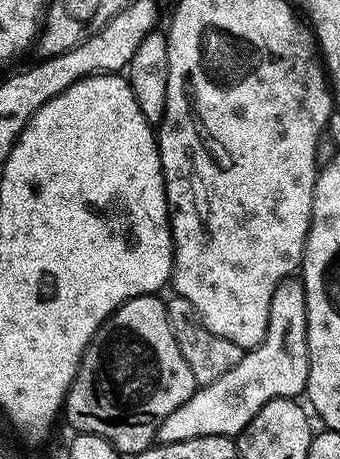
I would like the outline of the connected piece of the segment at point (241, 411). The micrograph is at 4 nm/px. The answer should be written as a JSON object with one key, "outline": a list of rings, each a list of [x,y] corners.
{"outline":[[[291,277],[278,286],[272,297],[270,324],[262,344],[255,351],[245,352],[240,365],[236,365],[232,373],[224,373],[220,381],[201,388],[189,401],[180,405],[180,409],[176,409],[176,413],[160,425],[157,442],[183,443],[196,441],[200,437],[238,437],[269,402],[297,400],[305,396],[310,376],[307,337],[306,285],[301,278]]]}

